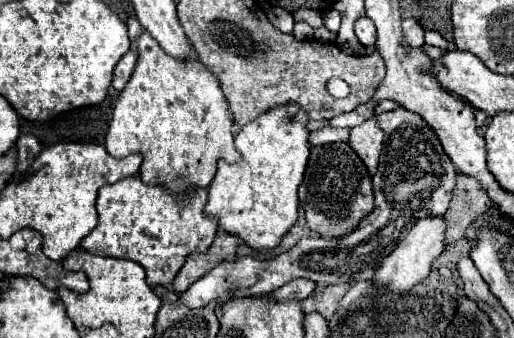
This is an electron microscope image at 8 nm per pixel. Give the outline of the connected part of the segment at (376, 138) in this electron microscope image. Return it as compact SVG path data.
M377 117L367 119L359 127L353 127L349 135L349 145L367 165L367 171L373 175L377 171L379 155L383 149L383 131L377 125Z

